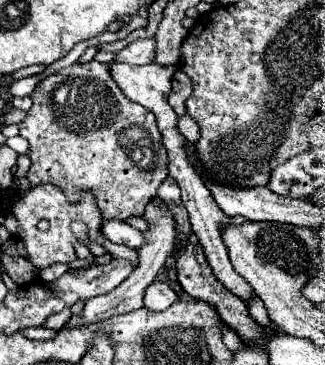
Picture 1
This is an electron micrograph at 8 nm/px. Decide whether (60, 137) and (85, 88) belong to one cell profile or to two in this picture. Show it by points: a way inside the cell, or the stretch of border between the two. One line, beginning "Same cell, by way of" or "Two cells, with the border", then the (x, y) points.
Same cell, by way of (71, 112)

